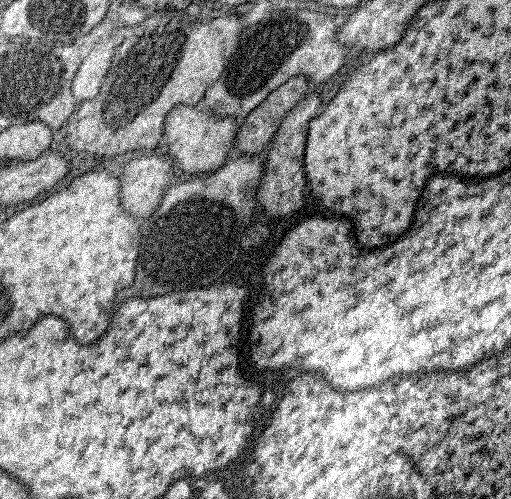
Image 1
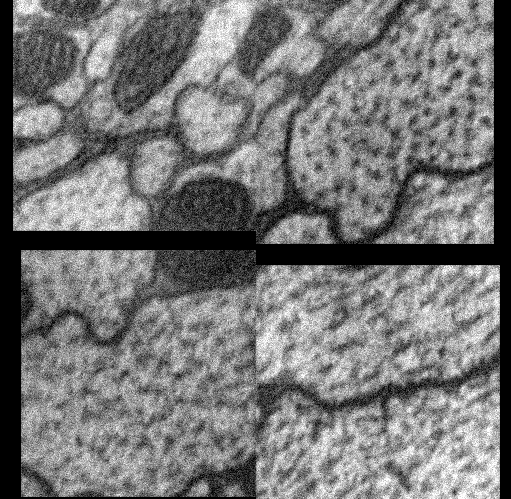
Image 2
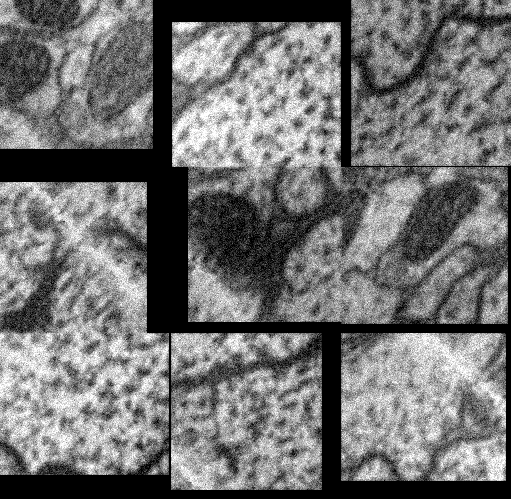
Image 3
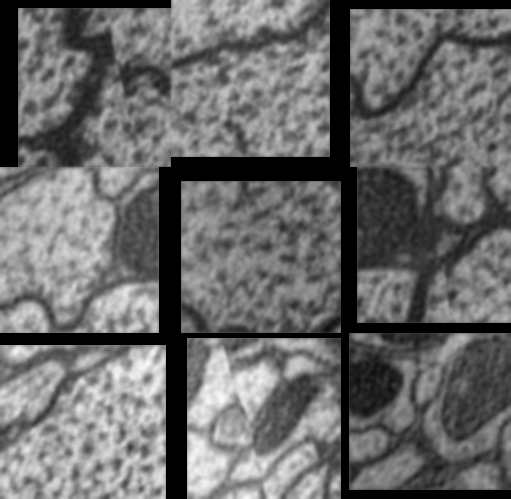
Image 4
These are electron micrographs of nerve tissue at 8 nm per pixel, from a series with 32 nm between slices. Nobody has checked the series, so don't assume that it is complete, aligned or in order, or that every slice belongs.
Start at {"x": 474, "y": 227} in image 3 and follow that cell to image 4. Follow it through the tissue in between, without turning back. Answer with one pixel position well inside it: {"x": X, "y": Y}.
{"x": 311, "y": 409}

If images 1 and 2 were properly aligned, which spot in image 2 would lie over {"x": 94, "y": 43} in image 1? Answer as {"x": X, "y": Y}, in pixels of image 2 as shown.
{"x": 107, "y": 24}

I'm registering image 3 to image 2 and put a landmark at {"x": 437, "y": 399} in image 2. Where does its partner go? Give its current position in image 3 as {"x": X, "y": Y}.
{"x": 266, "y": 382}

